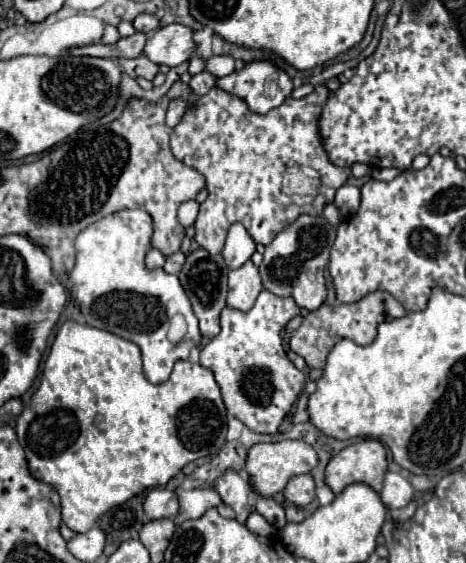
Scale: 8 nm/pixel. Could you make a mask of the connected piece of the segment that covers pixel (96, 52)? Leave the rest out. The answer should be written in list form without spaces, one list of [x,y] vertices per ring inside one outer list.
[[[136,32],[128,38],[120,38],[116,44],[90,44],[84,48],[74,48],[72,56],[100,56],[100,58],[138,58],[144,50],[146,36]]]

